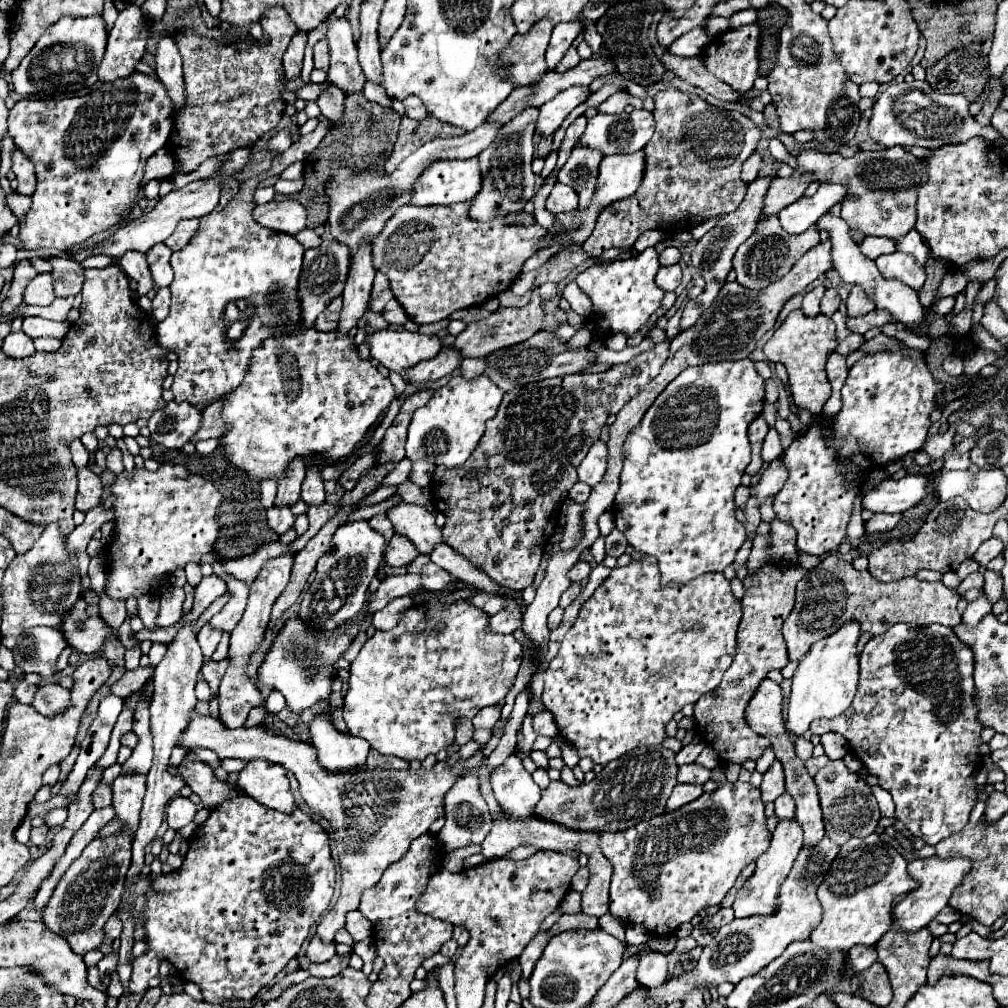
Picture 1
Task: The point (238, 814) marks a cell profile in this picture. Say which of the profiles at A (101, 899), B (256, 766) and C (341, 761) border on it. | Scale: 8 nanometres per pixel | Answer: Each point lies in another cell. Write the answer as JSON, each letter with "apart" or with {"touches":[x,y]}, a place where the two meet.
{"A":{"touches":[122,893]},"B":{"touches":[266,805]},"C":"apart"}

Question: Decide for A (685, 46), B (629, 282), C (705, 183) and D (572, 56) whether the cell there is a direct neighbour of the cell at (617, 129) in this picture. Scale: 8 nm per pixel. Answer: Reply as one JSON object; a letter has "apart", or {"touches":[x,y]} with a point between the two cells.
{"A":"apart","B":"apart","C":{"touches":[653,132]},"D":"apart"}

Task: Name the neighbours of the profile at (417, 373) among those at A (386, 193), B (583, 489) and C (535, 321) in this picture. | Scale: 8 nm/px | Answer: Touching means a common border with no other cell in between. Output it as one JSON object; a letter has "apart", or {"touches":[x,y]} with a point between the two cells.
{"A":"apart","B":"apart","C":{"touches":[457,351]}}

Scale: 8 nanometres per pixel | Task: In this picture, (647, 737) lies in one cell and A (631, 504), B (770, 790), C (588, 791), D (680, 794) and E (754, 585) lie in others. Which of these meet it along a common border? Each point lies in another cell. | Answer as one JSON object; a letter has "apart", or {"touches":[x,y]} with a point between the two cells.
{"A":{"touches":[678,582]},"B":"apart","C":{"touches":[632,750]},"D":"apart","E":{"touches":[732,657]}}

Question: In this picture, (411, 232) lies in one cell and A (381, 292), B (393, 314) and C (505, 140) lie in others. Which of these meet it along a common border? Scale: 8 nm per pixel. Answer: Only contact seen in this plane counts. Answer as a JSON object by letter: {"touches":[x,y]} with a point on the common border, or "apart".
{"A":{"touches":[388,281]},"B":{"touches":[402,306]},"C":{"touches":[478,221]}}

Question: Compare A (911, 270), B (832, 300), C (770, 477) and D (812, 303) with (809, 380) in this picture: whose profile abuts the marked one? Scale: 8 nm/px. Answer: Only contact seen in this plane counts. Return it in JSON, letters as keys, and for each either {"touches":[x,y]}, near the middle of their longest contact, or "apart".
{"A":"apart","B":{"touches":[825,314]},"C":"apart","D":{"touches":[808,315]}}

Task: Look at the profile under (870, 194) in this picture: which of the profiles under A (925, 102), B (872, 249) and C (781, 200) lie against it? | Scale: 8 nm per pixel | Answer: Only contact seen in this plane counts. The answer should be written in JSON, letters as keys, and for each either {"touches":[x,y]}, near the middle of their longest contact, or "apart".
{"A":{"touches":[895,145]},"B":{"touches":[882,237]},"C":{"touches":[808,175]}}

